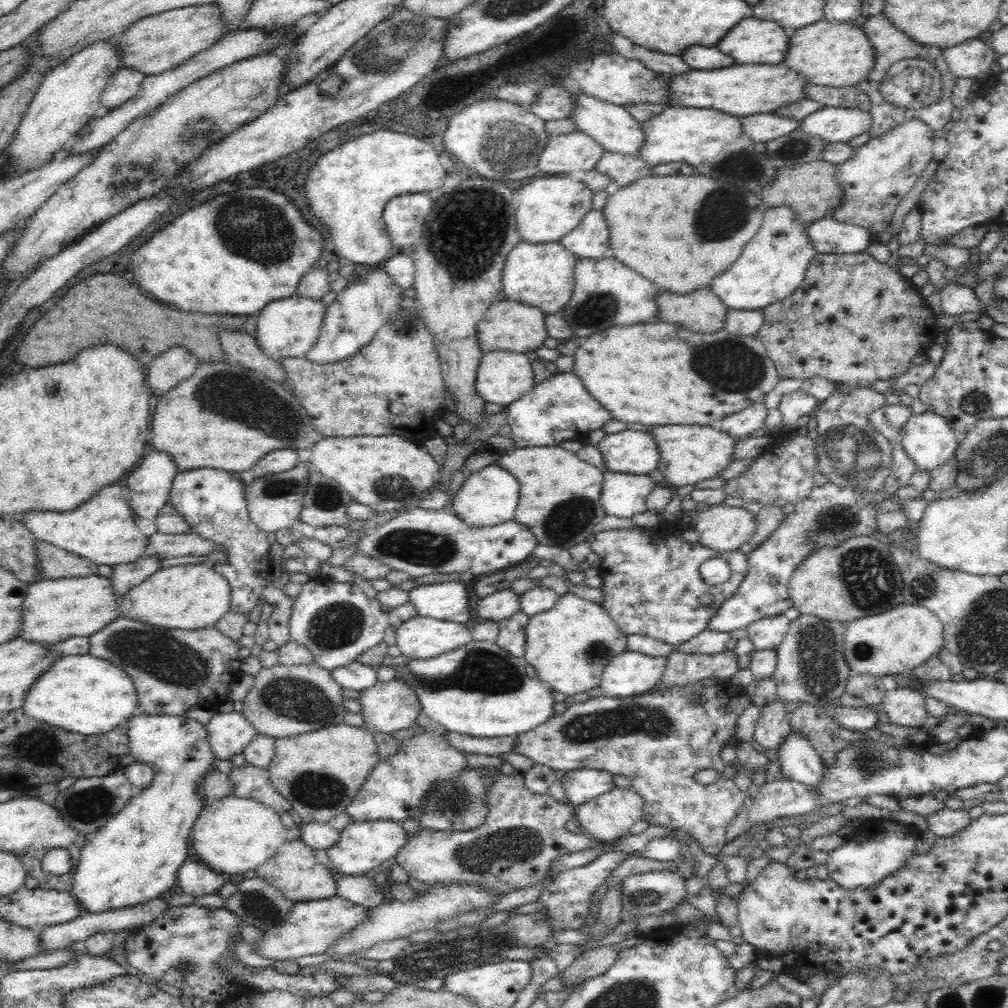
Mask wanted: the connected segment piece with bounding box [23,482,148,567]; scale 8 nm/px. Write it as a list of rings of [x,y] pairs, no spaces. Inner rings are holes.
[[[120,482],[103,486],[95,495],[92,495],[78,508],[68,512],[30,511],[25,514],[26,522],[23,525],[34,535],[36,541],[49,542],[58,548],[73,552],[74,555],[91,560],[94,564],[108,564],[113,567],[117,564],[132,562],[144,557],[148,544],[148,537],[136,525],[136,516],[129,507],[125,488]]]

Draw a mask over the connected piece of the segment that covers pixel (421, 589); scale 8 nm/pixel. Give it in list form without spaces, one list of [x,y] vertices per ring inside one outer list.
[[[460,582],[417,585],[409,591],[409,601],[419,616],[458,624],[471,617],[466,587]]]

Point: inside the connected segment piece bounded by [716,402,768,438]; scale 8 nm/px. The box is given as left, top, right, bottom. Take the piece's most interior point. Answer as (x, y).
(744, 422)

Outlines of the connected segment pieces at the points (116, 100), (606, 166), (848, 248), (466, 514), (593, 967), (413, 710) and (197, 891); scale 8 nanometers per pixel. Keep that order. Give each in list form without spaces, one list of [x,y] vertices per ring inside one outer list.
[[[120,66],[109,77],[101,96],[101,106],[114,109],[130,100],[142,86],[145,74],[132,68]]]
[[[605,151],[602,158],[598,160],[595,170],[604,174],[608,178],[612,178],[615,188],[620,188],[650,176],[649,166],[644,160],[635,156],[624,156],[616,152]]]
[[[832,216],[812,221],[806,229],[817,253],[847,255],[862,252],[866,251],[872,240],[865,228],[840,222]]]
[[[497,463],[468,473],[464,484],[451,498],[451,511],[472,528],[496,526],[512,520],[519,503],[519,484],[511,472]]]
[[[602,945],[583,952],[567,969],[564,969],[561,978],[563,985],[579,985],[583,980],[604,974],[612,962],[616,960],[616,954],[621,948],[614,945]]]
[[[393,679],[390,682],[378,682],[360,693],[360,714],[367,730],[392,735],[397,730],[410,729],[416,724],[421,706],[416,691],[410,685]]]
[[[190,858],[181,866],[177,878],[178,886],[193,897],[218,894],[228,880],[224,873],[218,873],[207,864],[191,861]]]

